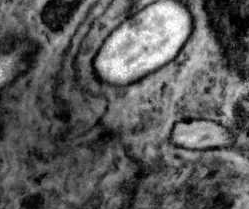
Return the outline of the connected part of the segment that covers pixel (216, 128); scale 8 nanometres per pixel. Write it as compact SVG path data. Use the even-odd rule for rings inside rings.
M194 119L194 121L180 121L174 125L170 133L170 143L186 149L214 149L224 147L232 141L232 137L222 129L222 125L214 121Z

